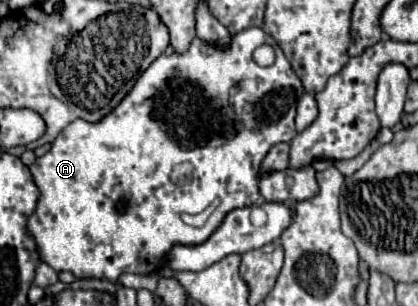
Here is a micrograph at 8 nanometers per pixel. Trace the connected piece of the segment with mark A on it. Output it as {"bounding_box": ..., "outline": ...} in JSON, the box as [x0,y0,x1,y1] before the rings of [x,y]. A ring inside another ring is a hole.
{"bounding_box":[27,27,303,281],"outline":[[[249,27],[243,29],[235,35],[231,35],[231,43],[227,47],[217,47],[215,43],[207,43],[199,37],[195,37],[189,45],[189,49],[185,53],[173,53],[173,55],[161,55],[157,57],[149,69],[137,79],[137,83],[133,85],[133,89],[129,91],[129,95],[123,99],[123,103],[119,103],[119,107],[115,107],[107,119],[99,121],[99,123],[83,123],[81,119],[73,121],[71,125],[67,125],[59,137],[51,143],[51,149],[47,155],[39,157],[33,163],[31,175],[35,179],[35,185],[41,191],[37,209],[31,215],[31,229],[29,229],[29,221],[27,221],[27,231],[31,233],[39,257],[43,263],[47,263],[49,267],[53,267],[57,273],[59,271],[71,271],[77,277],[95,277],[95,279],[109,279],[109,281],[117,281],[121,273],[137,273],[137,275],[151,275],[151,273],[159,273],[165,265],[167,255],[171,253],[171,249],[175,245],[201,245],[205,243],[213,231],[223,223],[225,215],[237,207],[249,207],[259,199],[259,185],[257,185],[257,173],[259,173],[259,165],[265,159],[265,155],[269,153],[269,149],[281,141],[291,141],[297,131],[295,131],[295,103],[299,101],[299,95],[303,95],[303,85],[299,81],[299,77],[295,75],[295,71],[291,69],[289,61],[285,59],[283,51],[279,49],[279,45],[275,43],[275,39],[271,35],[267,35],[263,29],[259,27]],[[269,43],[275,53],[277,59],[271,67],[259,67],[251,55],[255,51],[255,47]],[[181,165],[189,165],[191,171],[183,177],[175,177],[175,173],[179,171]],[[215,197],[221,197],[221,205],[213,211],[213,217],[209,217],[209,221],[205,223],[205,227],[195,229],[185,225],[179,215],[181,213],[201,213],[205,211]],[[121,199],[127,199],[127,211],[119,213],[117,211],[117,203]]]}

